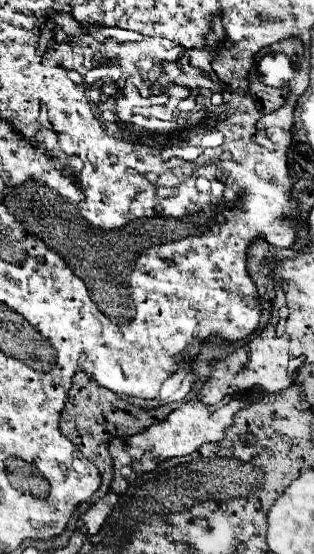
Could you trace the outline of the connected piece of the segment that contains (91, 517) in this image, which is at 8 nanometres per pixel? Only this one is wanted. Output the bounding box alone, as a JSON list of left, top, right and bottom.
[81,495,111,537]

